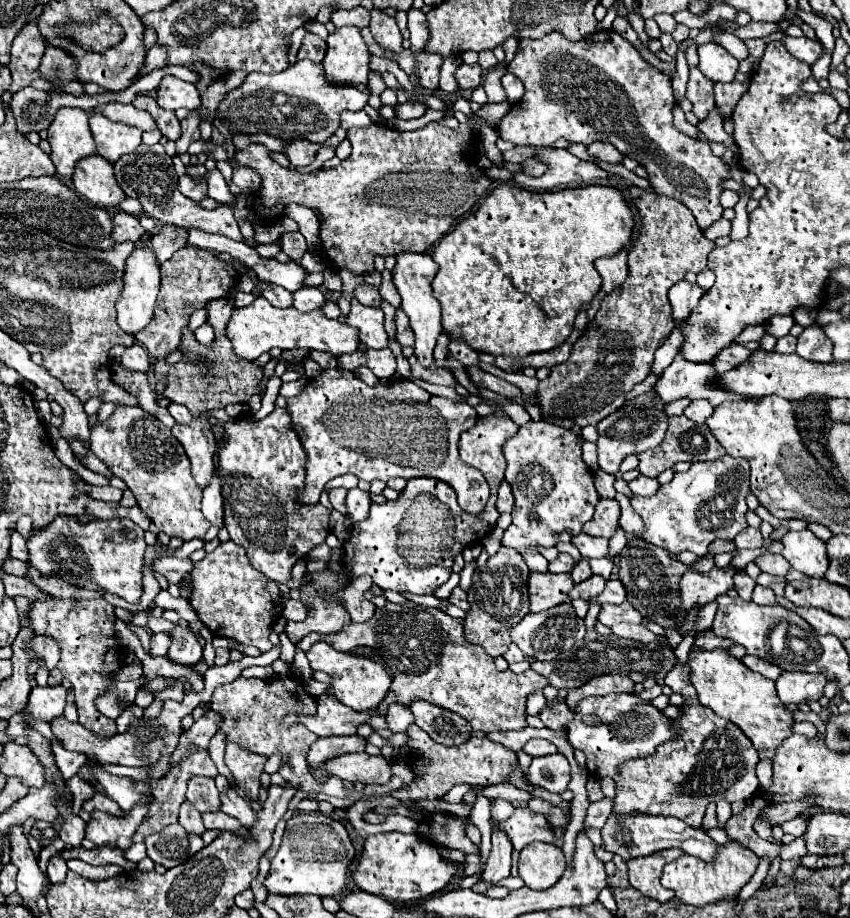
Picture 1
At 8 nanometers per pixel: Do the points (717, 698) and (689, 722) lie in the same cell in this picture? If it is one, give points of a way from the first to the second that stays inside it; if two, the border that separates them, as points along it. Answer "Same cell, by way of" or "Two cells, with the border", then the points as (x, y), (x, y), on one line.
Two cells, with the border (688, 663), (690, 666), (690, 681), (697, 691), (698, 701), (703, 706), (716, 712), (717, 716), (737, 724), (751, 739), (760, 759)

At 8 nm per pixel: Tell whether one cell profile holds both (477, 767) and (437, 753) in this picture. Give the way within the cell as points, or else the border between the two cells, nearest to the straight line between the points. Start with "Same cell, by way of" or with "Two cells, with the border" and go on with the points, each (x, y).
Same cell, by way of (458, 755)

